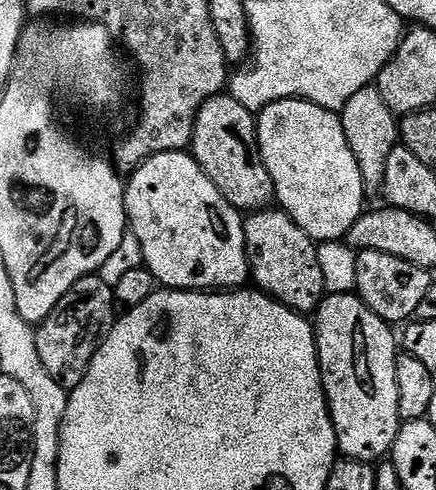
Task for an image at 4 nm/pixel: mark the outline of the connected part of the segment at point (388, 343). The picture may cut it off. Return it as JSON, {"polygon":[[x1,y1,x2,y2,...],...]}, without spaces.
{"polygon":[[355,293,325,294,320,308,314,312,314,330,316,352,320,358,320,376,324,382,324,392,328,398,332,424,336,430,336,445,339,454,363,463,375,464,391,452,402,422,398,413,397,336,395,339,392,336,393,328,385,323,382,317,374,314]]}

